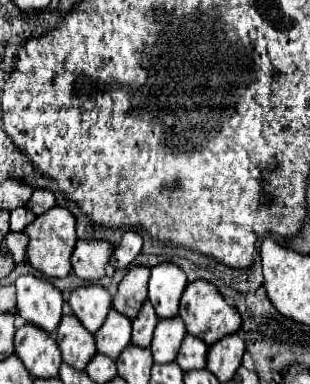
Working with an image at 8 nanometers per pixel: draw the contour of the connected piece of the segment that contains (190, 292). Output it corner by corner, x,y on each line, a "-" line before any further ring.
193,281
187,285
183,297
181,297
181,307
179,307
179,317
185,323
185,329
189,335
199,337
201,341
205,341
207,345
217,343
219,339
237,333
241,327
241,319
239,313
235,311
235,307
231,307
221,293
217,291
215,285
207,283
207,281

